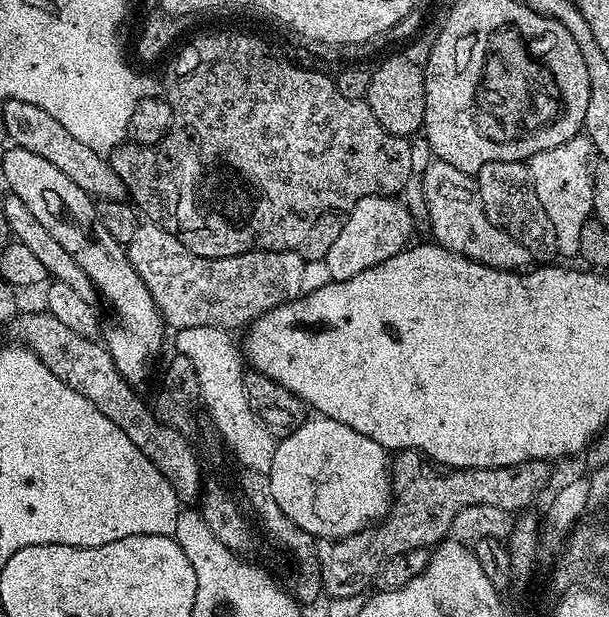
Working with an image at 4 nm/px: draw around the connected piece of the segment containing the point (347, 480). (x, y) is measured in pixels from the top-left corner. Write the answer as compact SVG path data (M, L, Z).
M321 416L307 417L295 430L289 431L286 438L277 443L272 456L270 476L272 482L271 500L275 501L281 512L292 524L299 526L303 535L325 540L347 538L367 526L377 523L390 512L392 491L390 489L391 459L388 451L376 440L368 440L356 428L340 424L331 418Z

